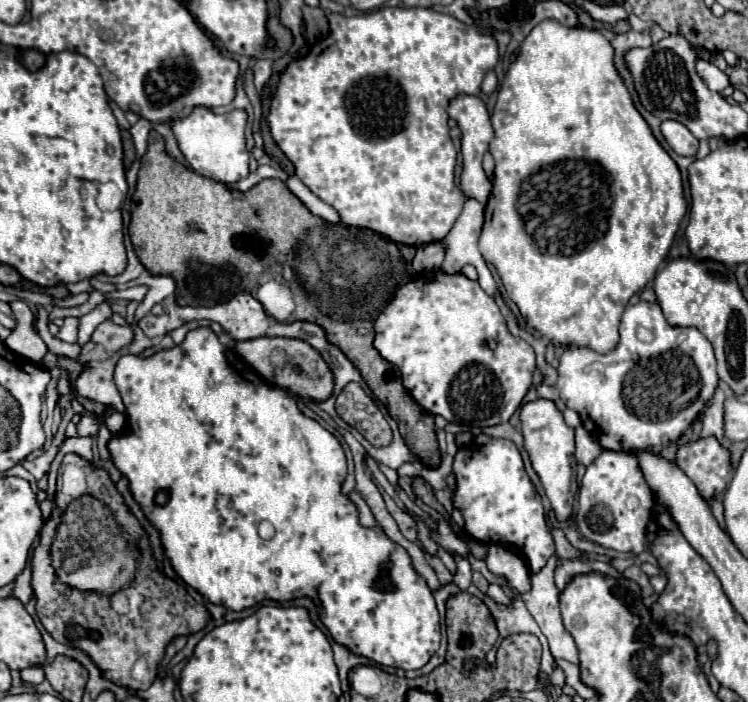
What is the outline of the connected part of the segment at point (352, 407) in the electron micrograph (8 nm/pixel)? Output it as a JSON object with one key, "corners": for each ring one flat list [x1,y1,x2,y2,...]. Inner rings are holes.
{"corners":[[352,382,340,392,336,398,336,412,370,444,388,446,392,442,392,430,384,414,380,412,376,400,368,396,360,384]]}

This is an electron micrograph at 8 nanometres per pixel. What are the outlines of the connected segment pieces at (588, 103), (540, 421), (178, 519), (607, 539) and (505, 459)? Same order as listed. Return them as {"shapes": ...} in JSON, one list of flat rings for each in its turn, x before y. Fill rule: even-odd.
{"shapes":[[[546,20,538,24,522,42,518,58,510,64,504,82,500,84,498,100,492,112,492,126,496,136,490,142,490,154,494,156,494,186,484,210,484,228,480,236,480,252,488,264,494,264,496,272,502,278,502,284,508,290,508,296,520,308,520,314,526,318,526,324,546,336,556,344,580,344,594,348,596,352,608,352,618,342,618,326,624,314,624,308,632,294,642,290,650,282,666,258,674,234,688,210,684,196,682,174,670,154,652,134,648,122,636,110,634,100,614,66,614,48,608,38,598,30,590,28,566,28,556,20]],[[548,398,526,402,520,408,520,424,522,424,522,434,524,434,524,448,530,456,532,468,536,470,536,474,542,480,542,486,546,488,546,496,552,504,552,510,556,512,558,520,568,520,572,515,572,506,574,506,579,488,574,466,572,466,574,428,566,426,562,412]],[[206,326,190,330,182,344,172,346,168,350,160,350,148,358,142,358,136,354,124,354,116,364,114,380,122,394,124,406,126,406,126,412,124,412,126,424,122,428,124,432,112,436,108,442,110,458,114,466,122,472,122,476,128,478,128,488,134,500,140,504,150,524,158,528,164,554,172,562,172,568,176,570,176,574,188,586,198,590,212,604,222,604,236,612,254,606,258,600,266,596,272,600,280,600,280,602,296,598,296,596,310,596,320,603,322,624,328,628,332,638,338,644,348,646,354,654,366,656,382,666,394,666,402,670,422,668,430,660,430,656,440,646,440,618,438,618,434,596,428,584,420,580,420,576,414,572,410,564,410,556,406,554,402,546,388,540,380,528,364,528,358,524,356,506,340,492,344,474,346,474,346,456,344,456,340,442,336,440,334,434,322,428,316,420,304,416,296,404,296,398,286,388,268,386,268,382,260,378,258,374,254,374,250,366,240,362,236,354,230,354,230,350],[262,520,270,522,276,530,270,540,264,540,258,534,258,524]],[[602,450,602,454,586,468,580,484,580,500,576,524,586,540,618,552,640,554,646,550,644,536,654,508,654,496,642,478,638,460,628,452]],[[488,438,480,446,470,444,458,450,454,458,454,474,456,474,456,492,452,496,452,502,456,508,462,510,468,534,480,542,500,542,500,544,512,546,528,560,530,570,538,572,554,554,554,538,544,520,542,498,524,470,524,462,516,444,506,438]]]}

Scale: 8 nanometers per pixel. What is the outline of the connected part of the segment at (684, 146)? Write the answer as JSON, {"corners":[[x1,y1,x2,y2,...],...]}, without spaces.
{"corners":[[664,120,662,122,662,134,666,142,674,148,676,154,680,156,696,156,698,152,698,140,692,136,692,132,676,122,676,120]]}

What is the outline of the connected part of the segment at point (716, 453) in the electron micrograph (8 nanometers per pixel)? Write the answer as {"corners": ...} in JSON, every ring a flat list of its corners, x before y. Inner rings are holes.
{"corners":[[698,438,678,450,678,466,692,478,706,500,722,496,732,474,730,454,716,438]]}

